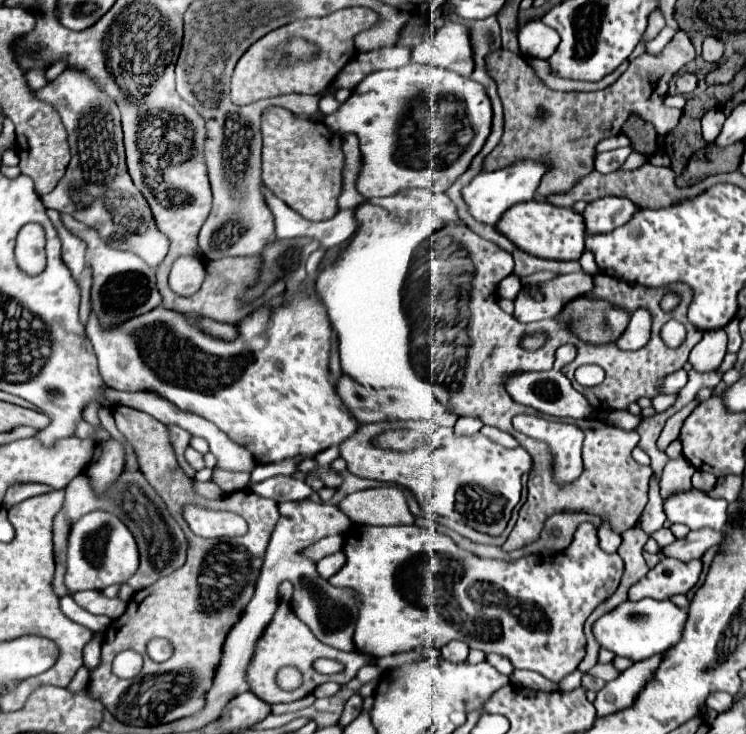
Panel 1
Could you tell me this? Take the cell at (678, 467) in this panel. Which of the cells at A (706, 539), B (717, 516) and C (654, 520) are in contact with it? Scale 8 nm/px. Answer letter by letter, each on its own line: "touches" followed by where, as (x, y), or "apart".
A: apart
B: touches (677, 491)
C: touches (659, 489)

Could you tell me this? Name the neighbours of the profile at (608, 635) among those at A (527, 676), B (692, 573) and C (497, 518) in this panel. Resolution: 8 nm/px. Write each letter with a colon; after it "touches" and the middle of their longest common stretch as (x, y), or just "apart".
A: apart
B: touches (649, 598)
C: apart

